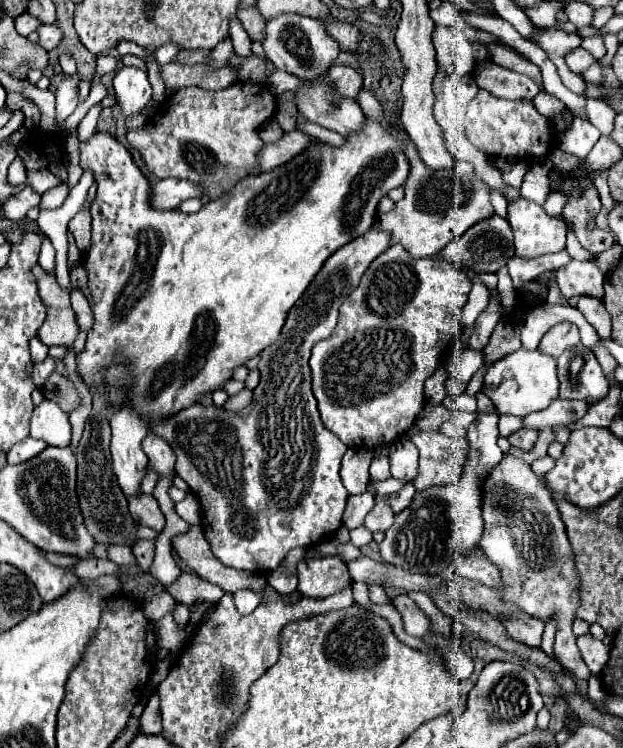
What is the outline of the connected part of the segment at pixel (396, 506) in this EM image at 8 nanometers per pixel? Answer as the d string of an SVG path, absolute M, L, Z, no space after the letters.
M404 484L404 488L402 488L400 492L388 496L388 504L390 504L390 508L392 508L394 512L400 512L400 510L408 508L408 504L412 502L412 496L414 496L414 494L416 494L416 488L414 488L412 484Z

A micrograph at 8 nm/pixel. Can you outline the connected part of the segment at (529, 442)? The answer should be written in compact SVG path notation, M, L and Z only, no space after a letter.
M524 428L511 434L507 439L512 446L522 448L524 452L532 450L534 448L534 442L538 438L538 432L536 430L524 430Z

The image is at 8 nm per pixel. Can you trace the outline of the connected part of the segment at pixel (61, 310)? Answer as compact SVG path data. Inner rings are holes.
M38 264L32 268L32 274L46 306L46 320L38 328L40 342L46 346L72 346L78 324L76 314L70 308L70 290L58 284L54 272L46 272Z

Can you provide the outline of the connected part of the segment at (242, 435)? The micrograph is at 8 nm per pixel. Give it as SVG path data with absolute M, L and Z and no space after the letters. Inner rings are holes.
M370 228L364 236L358 236L350 244L342 246L324 262L308 290L300 296L300 312L298 306L290 310L280 338L260 356L258 370L262 380L254 390L254 404L250 408L238 416L226 416L224 410L216 406L196 404L168 420L152 422L150 430L164 438L178 456L176 474L188 482L204 506L206 516L202 518L202 530L212 546L214 556L226 566L250 572L276 570L292 548L310 548L330 534L336 534L336 530L342 526L348 490L340 480L340 460L348 448L320 422L316 398L310 390L308 358L312 346L332 334L338 322L338 308L342 300L348 298L354 288L358 288L364 270L388 246L390 234Z

